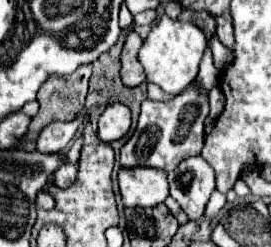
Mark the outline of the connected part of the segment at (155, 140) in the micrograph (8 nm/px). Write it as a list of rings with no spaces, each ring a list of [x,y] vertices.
[[[211,48],[205,50],[205,56],[200,62],[197,84],[193,88],[183,90],[181,94],[173,96],[167,102],[153,102],[143,100],[139,124],[131,136],[131,142],[127,142],[121,148],[121,166],[151,166],[165,172],[171,172],[179,166],[181,160],[199,156],[203,148],[203,136],[205,136],[205,118],[209,116],[209,90],[217,86],[219,82],[219,70],[213,64]]]

